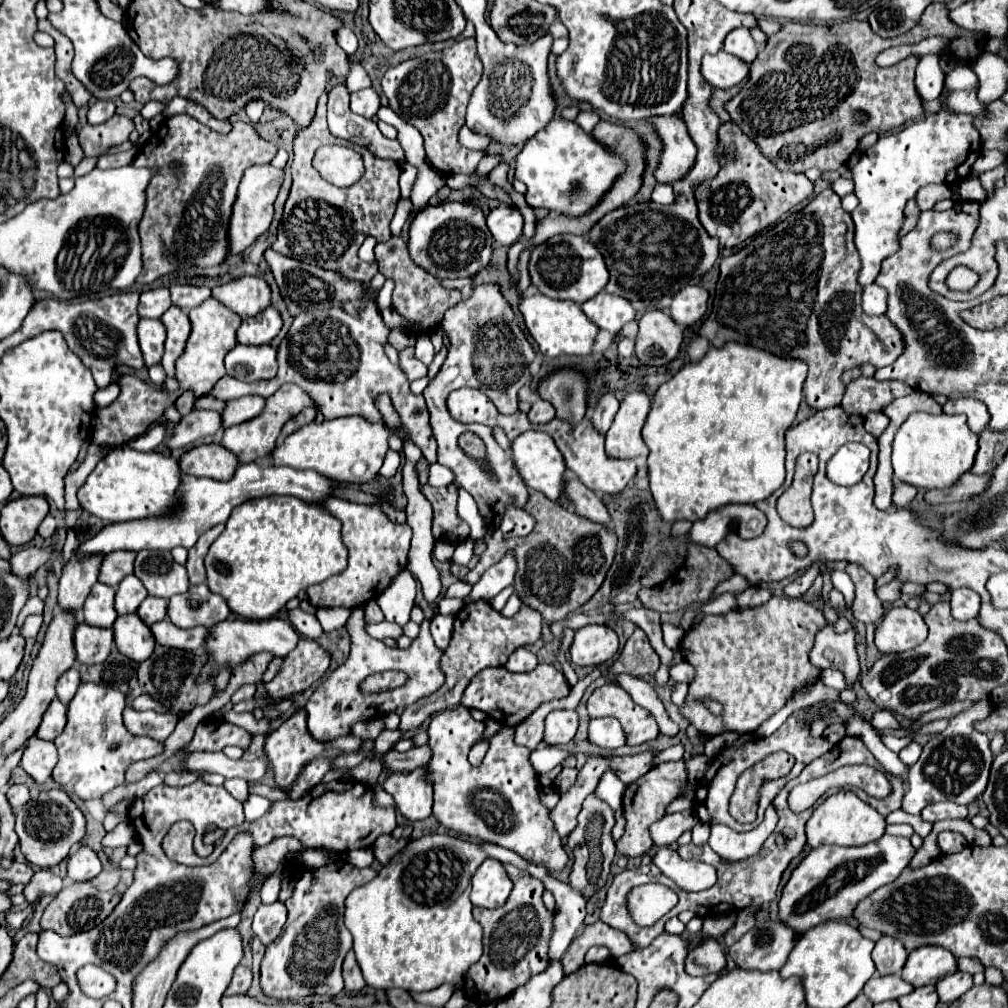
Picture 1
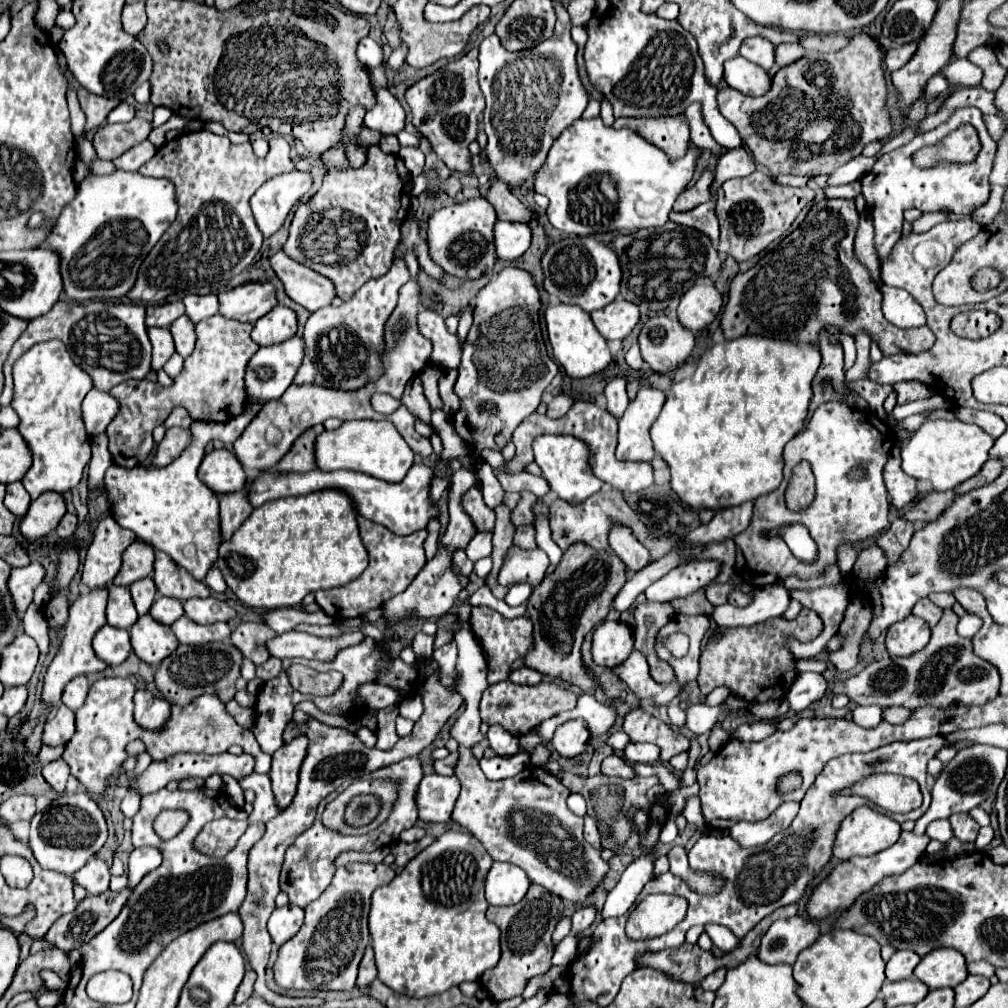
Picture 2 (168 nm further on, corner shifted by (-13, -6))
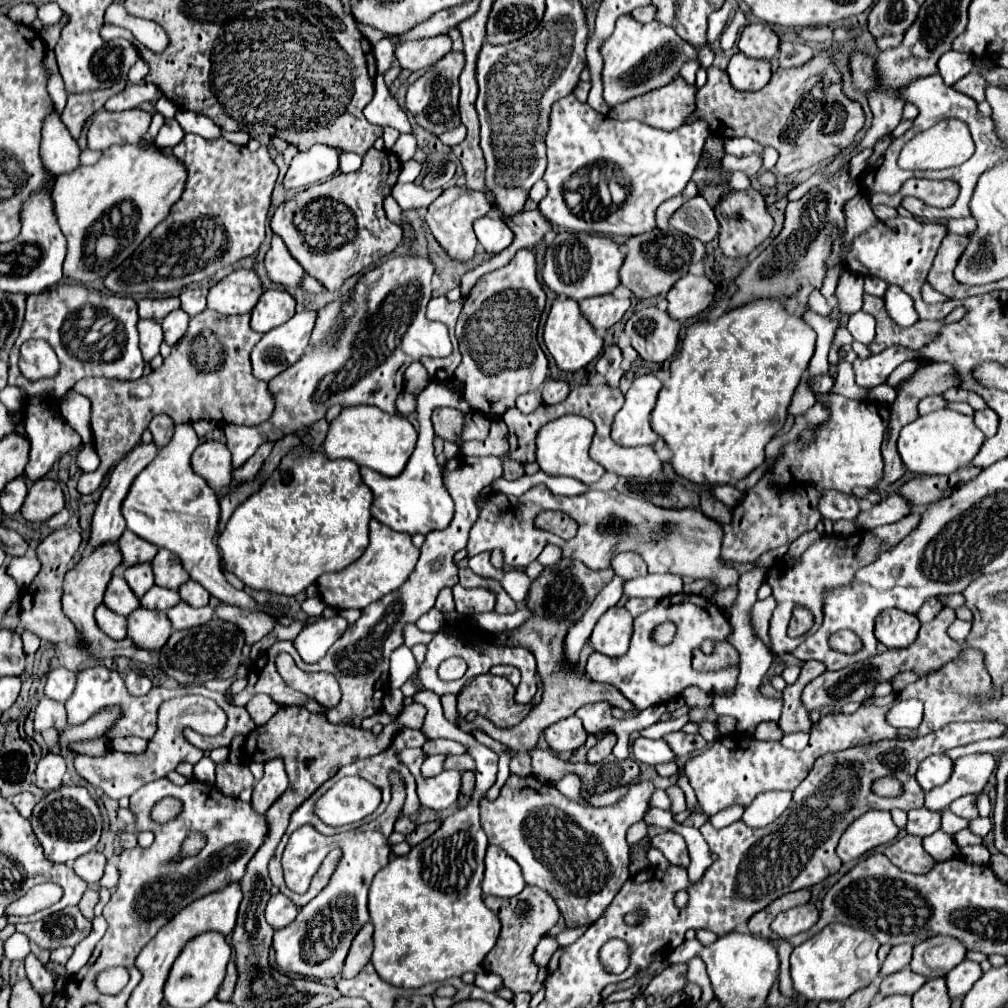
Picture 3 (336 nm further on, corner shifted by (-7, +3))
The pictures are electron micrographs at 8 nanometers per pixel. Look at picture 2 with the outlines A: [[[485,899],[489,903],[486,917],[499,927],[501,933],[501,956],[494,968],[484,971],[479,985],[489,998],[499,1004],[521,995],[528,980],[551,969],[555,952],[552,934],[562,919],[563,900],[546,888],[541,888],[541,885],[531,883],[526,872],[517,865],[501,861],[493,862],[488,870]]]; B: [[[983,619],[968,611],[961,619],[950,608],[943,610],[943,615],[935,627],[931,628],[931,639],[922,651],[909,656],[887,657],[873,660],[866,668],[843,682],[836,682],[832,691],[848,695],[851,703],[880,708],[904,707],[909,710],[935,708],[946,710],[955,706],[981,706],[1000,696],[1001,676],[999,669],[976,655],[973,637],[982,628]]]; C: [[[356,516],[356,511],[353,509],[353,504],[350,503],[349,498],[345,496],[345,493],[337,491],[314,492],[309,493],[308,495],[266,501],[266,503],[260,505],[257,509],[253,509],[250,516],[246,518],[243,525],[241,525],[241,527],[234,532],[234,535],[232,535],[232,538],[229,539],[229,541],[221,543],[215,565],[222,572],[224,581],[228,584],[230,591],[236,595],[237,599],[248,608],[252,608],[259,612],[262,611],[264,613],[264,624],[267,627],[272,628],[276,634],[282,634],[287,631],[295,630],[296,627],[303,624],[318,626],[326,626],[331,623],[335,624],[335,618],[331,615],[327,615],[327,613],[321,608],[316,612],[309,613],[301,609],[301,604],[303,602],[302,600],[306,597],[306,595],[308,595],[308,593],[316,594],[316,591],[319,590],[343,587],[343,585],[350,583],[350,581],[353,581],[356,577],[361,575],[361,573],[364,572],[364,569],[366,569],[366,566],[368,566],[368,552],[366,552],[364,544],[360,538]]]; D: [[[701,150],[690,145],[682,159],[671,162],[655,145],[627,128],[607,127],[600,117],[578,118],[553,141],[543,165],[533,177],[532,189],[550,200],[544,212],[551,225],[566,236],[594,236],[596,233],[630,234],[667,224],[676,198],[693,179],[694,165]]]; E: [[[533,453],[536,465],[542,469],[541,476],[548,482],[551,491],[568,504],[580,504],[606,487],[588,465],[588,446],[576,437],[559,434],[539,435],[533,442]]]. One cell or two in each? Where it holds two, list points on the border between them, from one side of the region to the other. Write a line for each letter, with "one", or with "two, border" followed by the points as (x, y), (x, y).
A: two, border (531, 883), (525, 894), (514, 904), (489, 906)
B: two, border (959, 619), (956, 625), (957, 631), (962, 636), (972, 638)
C: two, border (300, 607), (298, 605), (284, 606), (267, 610), (264, 613)
D: one
E: one

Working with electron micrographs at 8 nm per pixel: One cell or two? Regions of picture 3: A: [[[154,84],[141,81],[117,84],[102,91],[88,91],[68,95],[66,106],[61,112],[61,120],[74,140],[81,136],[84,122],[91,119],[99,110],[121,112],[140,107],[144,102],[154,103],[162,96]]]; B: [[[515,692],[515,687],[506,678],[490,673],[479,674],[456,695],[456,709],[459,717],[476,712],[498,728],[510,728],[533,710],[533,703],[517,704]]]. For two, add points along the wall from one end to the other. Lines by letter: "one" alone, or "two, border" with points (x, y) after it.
A: two, border (123, 86), (105, 102), (104, 108)
B: one

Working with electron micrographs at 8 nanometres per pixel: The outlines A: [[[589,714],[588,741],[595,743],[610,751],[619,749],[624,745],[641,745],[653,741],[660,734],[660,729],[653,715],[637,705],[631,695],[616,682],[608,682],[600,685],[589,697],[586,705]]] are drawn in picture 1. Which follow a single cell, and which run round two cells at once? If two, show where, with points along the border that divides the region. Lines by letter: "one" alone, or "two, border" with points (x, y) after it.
A: two, border (590, 718), (612, 717), (620, 725), (627, 744)

